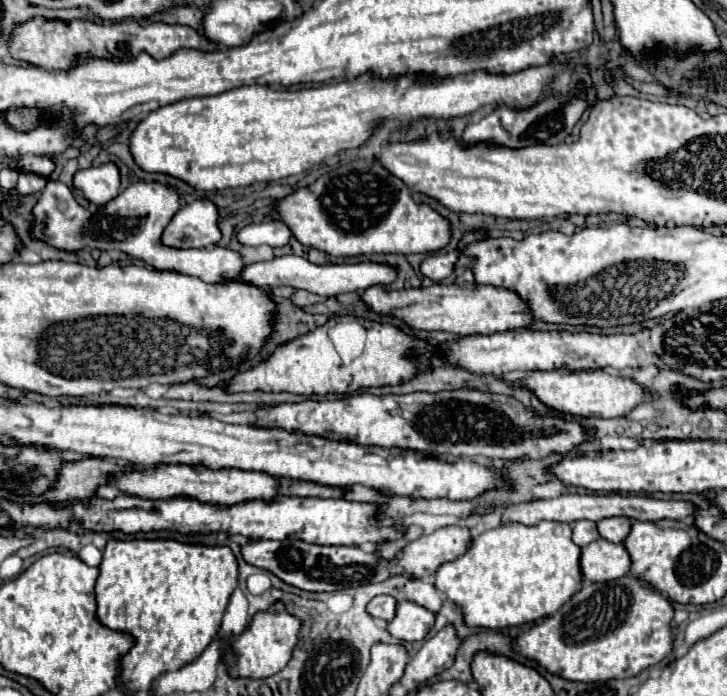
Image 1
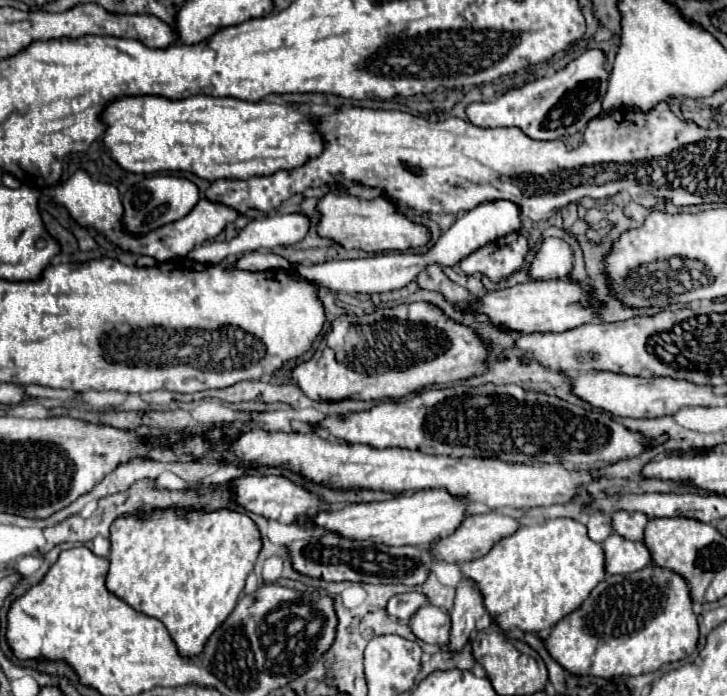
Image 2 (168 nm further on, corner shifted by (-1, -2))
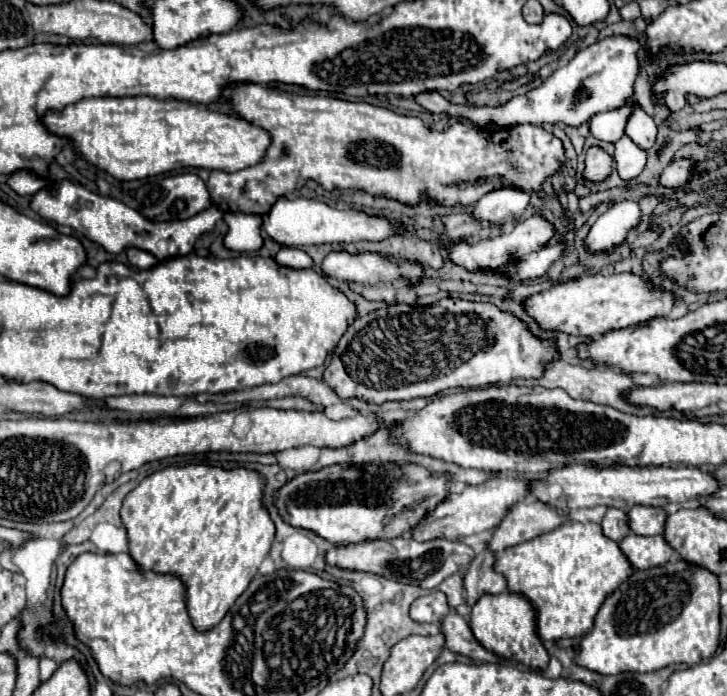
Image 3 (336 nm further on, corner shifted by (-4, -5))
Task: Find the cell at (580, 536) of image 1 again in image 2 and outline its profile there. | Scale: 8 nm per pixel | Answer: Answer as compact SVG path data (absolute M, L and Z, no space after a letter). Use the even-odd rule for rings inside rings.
M590 513L590 519L586 523L586 529L588 529L588 537L596 543L602 543L608 535L612 535L612 529L610 529L610 515L604 515L604 513Z

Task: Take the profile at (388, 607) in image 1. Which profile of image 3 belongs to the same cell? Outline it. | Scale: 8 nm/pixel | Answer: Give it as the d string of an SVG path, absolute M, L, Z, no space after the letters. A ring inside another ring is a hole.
M437 590L423 598L417 598L409 614L413 616L413 620L425 624L425 622L441 622L449 612L451 608L447 604L447 596Z

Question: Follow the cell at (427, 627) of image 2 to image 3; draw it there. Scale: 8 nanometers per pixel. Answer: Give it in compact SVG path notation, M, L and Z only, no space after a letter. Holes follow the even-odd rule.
M449 614L443 620L441 630L445 632L447 648L451 652L459 652L459 654L465 654L465 656L469 656L473 660L483 660L483 662L505 662L505 658L497 656L495 652L483 648L477 642L477 638L473 636L469 624L459 614Z

